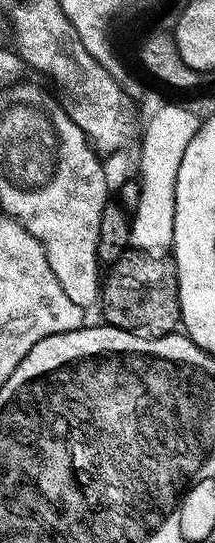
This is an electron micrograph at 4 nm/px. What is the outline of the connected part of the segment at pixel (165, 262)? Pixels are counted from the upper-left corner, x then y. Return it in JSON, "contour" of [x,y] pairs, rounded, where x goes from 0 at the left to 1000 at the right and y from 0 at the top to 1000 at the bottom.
{"contour":[[[614,457],[572,466],[512,490],[516,505],[488,510],[488,547],[470,571],[502,593],[558,606],[674,621],[758,621],[819,611],[837,597],[833,523],[814,505],[814,484],[791,471],[735,464],[670,464]]]}

